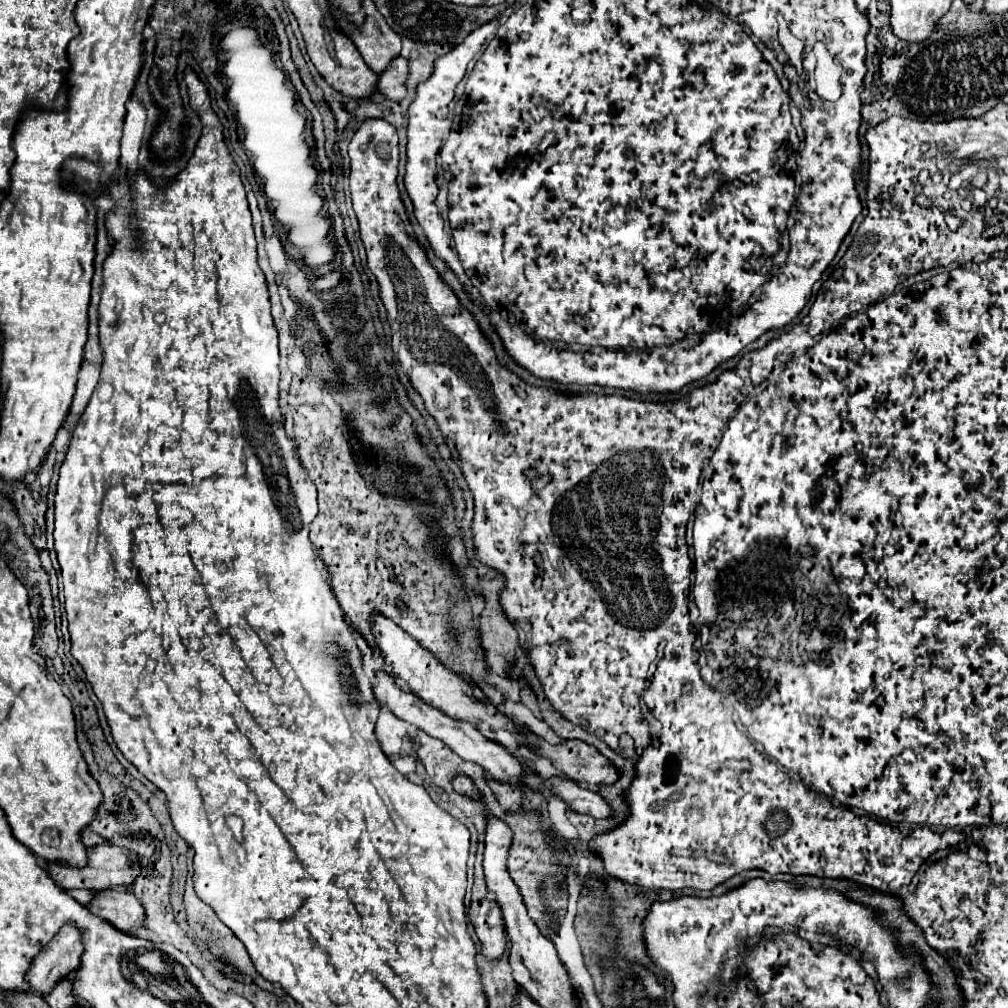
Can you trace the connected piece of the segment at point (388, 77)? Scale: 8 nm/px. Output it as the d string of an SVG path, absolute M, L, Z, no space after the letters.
M397 57L385 75L379 75L379 93L383 93L391 101L401 101L407 95L407 77L409 77L409 63L403 57Z

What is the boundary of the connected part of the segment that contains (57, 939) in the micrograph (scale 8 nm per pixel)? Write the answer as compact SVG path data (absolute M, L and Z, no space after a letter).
M67 923L49 941L49 945L41 949L37 959L33 959L27 983L41 995L45 995L45 991L51 991L51 987L55 987L81 963L81 955L83 955L81 931L75 925Z

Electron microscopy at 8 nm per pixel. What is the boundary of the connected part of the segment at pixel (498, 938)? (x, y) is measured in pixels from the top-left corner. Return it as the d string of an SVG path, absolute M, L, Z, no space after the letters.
M495 899L473 901L469 907L469 917L477 937L483 943L483 953L487 955L487 959L499 959L501 951L507 949L507 941L503 913L497 901Z

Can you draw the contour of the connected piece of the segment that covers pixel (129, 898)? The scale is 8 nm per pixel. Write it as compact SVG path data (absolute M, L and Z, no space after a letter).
M113 889L101 891L91 901L91 913L111 923L115 929L137 935L139 929L145 927L145 907L143 903L129 891Z

